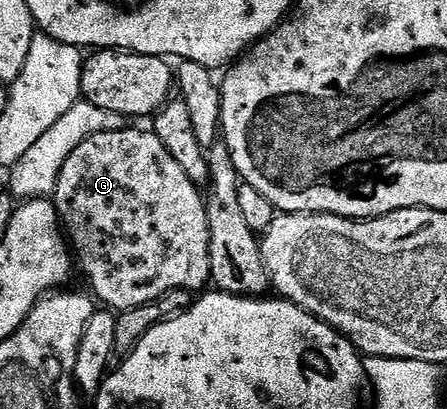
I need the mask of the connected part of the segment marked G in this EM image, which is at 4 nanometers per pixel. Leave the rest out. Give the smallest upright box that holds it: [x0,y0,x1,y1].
[54,128,212,312]

